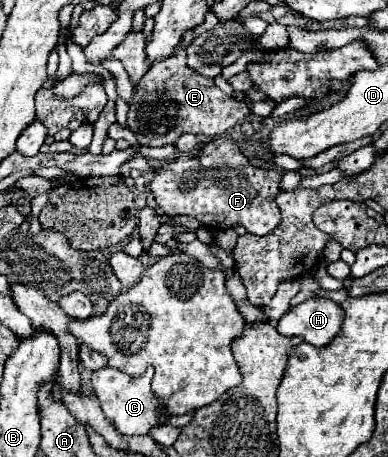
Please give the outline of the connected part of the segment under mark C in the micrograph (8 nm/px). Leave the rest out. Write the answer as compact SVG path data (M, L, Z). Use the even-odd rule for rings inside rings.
M105 366L101 370L93 372L91 384L95 390L95 396L101 402L101 408L105 412L105 416L109 420L113 420L115 428L125 434L125 436L133 436L133 434L149 434L151 428L155 428L161 422L161 416L171 416L167 412L167 406L161 402L161 398L157 398L151 390L151 378L153 378L153 368L147 368L143 374L139 376L127 376L121 374L119 370Z

